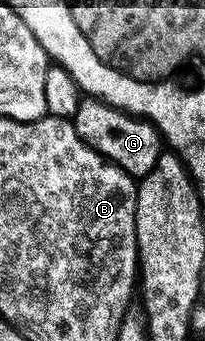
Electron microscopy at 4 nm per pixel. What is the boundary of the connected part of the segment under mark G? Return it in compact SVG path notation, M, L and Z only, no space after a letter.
M83 96L72 121L84 144L101 154L106 161L116 163L135 180L140 180L148 172L152 172L156 160L164 153L164 139L147 118L138 118L127 110L117 110L115 106L109 106L98 98Z

